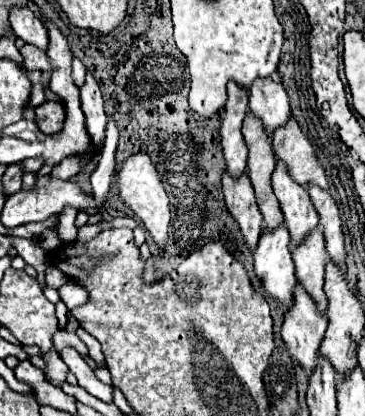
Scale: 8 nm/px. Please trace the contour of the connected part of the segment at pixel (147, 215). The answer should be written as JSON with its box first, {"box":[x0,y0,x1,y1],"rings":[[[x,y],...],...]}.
{"box":[116,153,170,251],"rings":[[[136,153],[130,155],[126,161],[122,161],[122,169],[116,175],[116,193],[118,197],[130,207],[130,211],[136,215],[136,219],[146,225],[148,233],[152,235],[154,243],[162,251],[166,241],[168,241],[168,225],[170,225],[170,203],[168,203],[168,193],[164,191],[162,179],[156,171],[156,165],[148,157],[148,153]]]}

